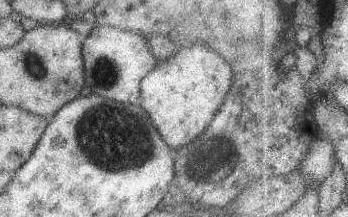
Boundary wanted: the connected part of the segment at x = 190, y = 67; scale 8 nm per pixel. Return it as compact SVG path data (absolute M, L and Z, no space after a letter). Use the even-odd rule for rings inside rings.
M190 44L176 50L176 54L164 62L158 62L156 68L140 80L140 104L172 152L190 142L190 138L196 138L204 126L208 126L228 92L230 76L230 66L222 56L204 44Z

